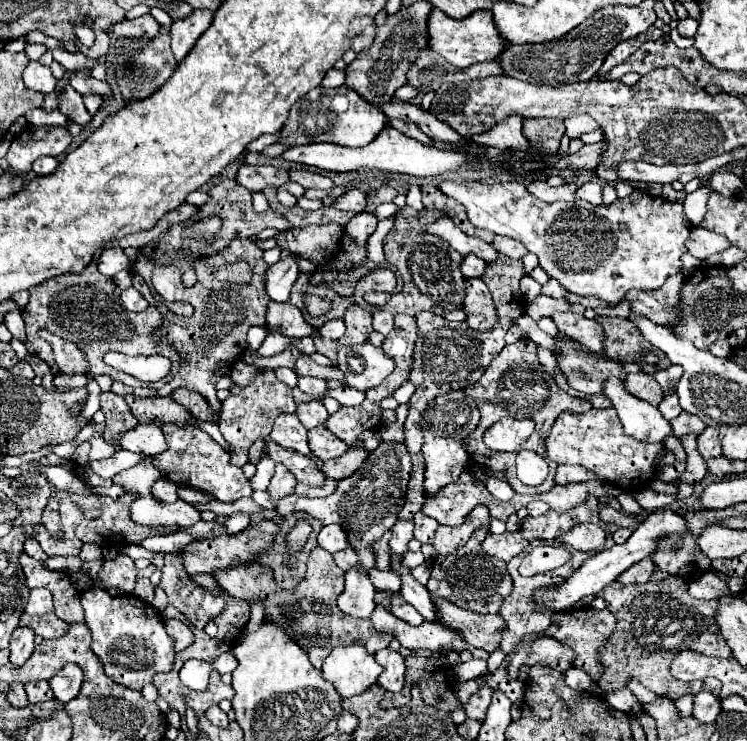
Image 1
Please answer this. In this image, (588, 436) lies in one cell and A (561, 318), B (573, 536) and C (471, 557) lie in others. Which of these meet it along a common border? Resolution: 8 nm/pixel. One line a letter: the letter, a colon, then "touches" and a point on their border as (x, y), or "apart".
A: apart
B: apart
C: apart

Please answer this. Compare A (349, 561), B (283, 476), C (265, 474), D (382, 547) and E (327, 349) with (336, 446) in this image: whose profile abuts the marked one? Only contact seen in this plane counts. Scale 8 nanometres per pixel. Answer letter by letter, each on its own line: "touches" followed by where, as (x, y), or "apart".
A: apart
B: apart
C: apart
D: apart
E: apart

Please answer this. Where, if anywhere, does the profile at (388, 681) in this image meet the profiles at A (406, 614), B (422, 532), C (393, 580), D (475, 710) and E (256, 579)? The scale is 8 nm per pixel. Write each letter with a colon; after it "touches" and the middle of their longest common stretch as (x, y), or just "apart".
A: apart
B: apart
C: apart
D: apart
E: touches (381, 649)

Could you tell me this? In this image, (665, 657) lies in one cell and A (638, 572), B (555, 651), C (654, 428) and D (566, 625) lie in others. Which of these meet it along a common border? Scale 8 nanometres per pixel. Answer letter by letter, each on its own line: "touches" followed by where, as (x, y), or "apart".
A: touches (633, 583)
B: apart
C: apart
D: touches (607, 641)

